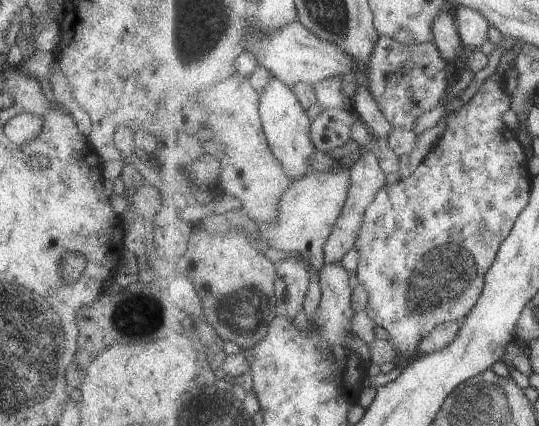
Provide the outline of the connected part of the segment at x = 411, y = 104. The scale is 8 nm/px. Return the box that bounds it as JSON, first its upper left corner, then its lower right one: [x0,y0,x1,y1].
[368,36,449,129]

